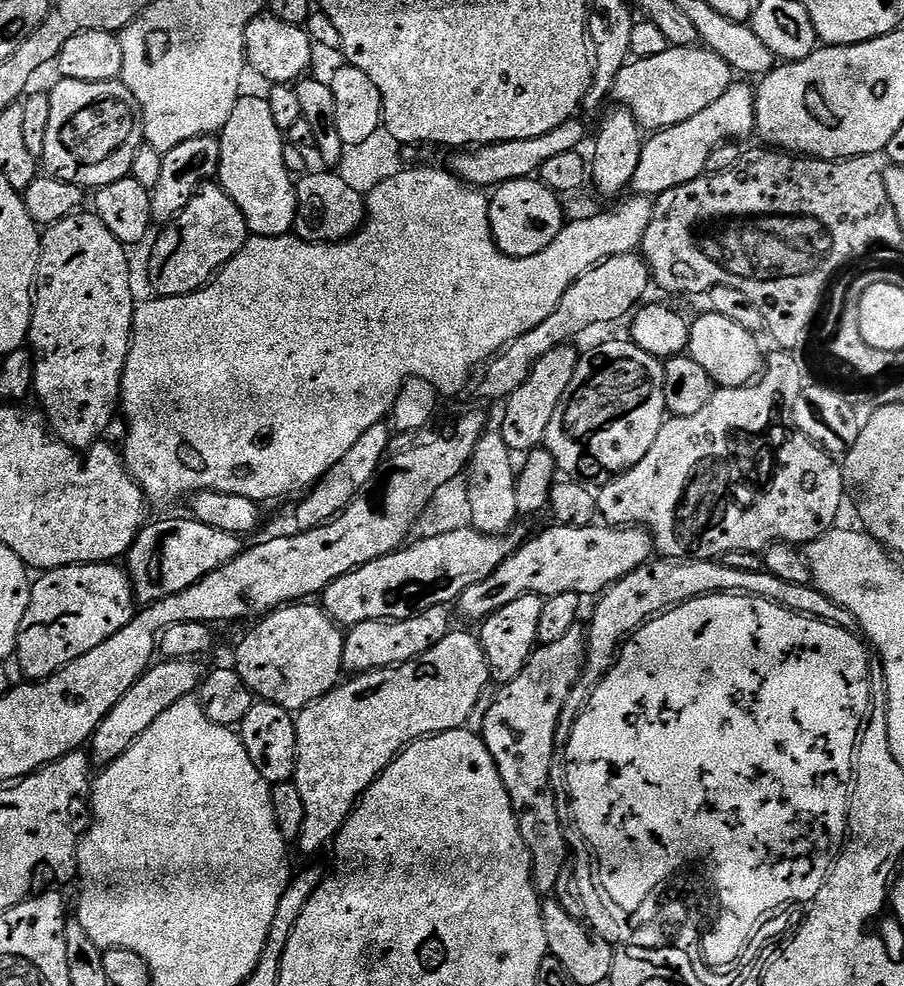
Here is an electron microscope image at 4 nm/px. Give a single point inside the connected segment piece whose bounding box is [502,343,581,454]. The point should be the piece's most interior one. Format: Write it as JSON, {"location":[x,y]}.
{"location":[527,413]}

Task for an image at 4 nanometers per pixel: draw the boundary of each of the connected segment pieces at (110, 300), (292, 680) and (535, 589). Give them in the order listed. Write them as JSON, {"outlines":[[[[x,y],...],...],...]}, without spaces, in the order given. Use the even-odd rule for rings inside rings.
{"outlines":[[[[81,210],[75,212],[73,216],[62,218],[43,233],[40,242],[40,261],[36,267],[36,282],[32,294],[32,321],[30,322],[27,338],[34,361],[31,391],[34,396],[36,392],[37,398],[40,399],[38,408],[52,435],[57,440],[61,440],[64,444],[69,444],[77,450],[87,450],[103,437],[100,435],[107,430],[108,423],[112,420],[112,411],[115,408],[117,411],[118,401],[120,400],[120,383],[124,377],[124,367],[132,341],[132,313],[134,311],[134,303],[132,304],[132,268],[128,265],[128,256],[124,252],[127,252],[125,245],[121,244],[118,238],[114,238],[114,234],[110,234],[110,230],[106,230],[104,223],[97,218],[95,211],[92,210],[88,210],[88,212],[87,210]]],[[[319,603],[286,604],[257,624],[260,625],[246,633],[244,641],[237,646],[234,667],[242,682],[261,701],[277,704],[295,714],[336,687],[344,667],[345,633]]],[[[564,522],[556,527],[560,528],[548,528],[533,540],[525,539],[490,578],[464,591],[458,601],[461,614],[480,622],[485,616],[502,610],[502,606],[510,606],[519,596],[547,598],[563,592],[577,592],[581,598],[595,597],[629,576],[635,568],[649,563],[654,556],[652,534],[646,528],[605,526],[600,522],[583,526]]]]}

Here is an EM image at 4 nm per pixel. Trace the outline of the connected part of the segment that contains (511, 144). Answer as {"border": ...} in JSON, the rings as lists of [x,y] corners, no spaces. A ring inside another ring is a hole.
{"border":[[[580,118],[567,120],[562,126],[550,130],[550,134],[542,134],[538,138],[525,140],[508,140],[504,144],[489,144],[475,150],[460,150],[450,165],[450,171],[457,179],[481,190],[492,190],[505,184],[508,180],[527,180],[535,177],[547,159],[558,154],[577,151],[584,140],[584,124]]]}

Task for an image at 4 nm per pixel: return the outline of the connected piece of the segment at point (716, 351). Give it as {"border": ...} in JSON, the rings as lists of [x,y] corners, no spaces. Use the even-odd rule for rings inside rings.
{"border":[[[711,310],[705,311],[705,316],[700,316],[690,324],[690,342],[688,343],[688,352],[694,362],[698,362],[698,366],[702,366],[702,370],[706,370],[706,374],[710,374],[713,385],[721,388],[740,388],[744,384],[751,384],[761,375],[762,372],[762,356],[760,360],[760,344],[757,333],[750,330],[742,330],[742,326],[738,326],[738,322],[730,322],[730,318],[722,318],[722,314]]]}

